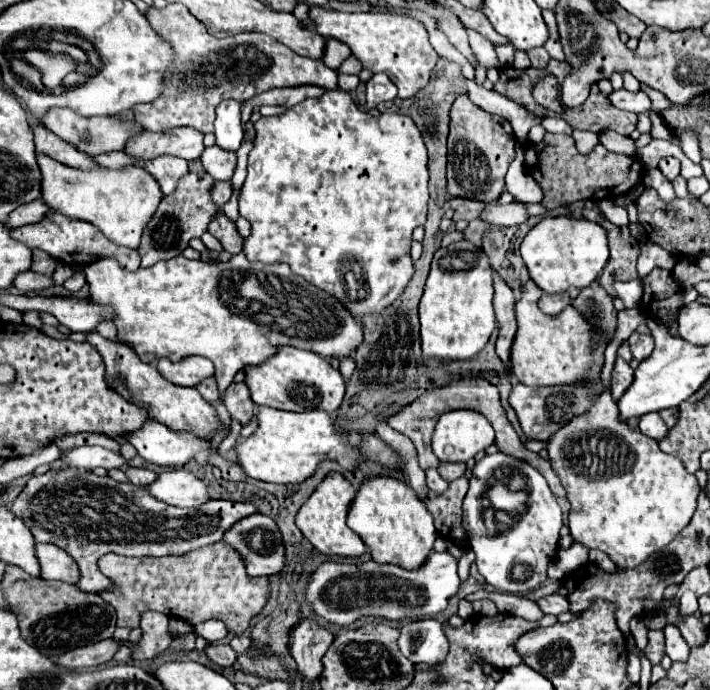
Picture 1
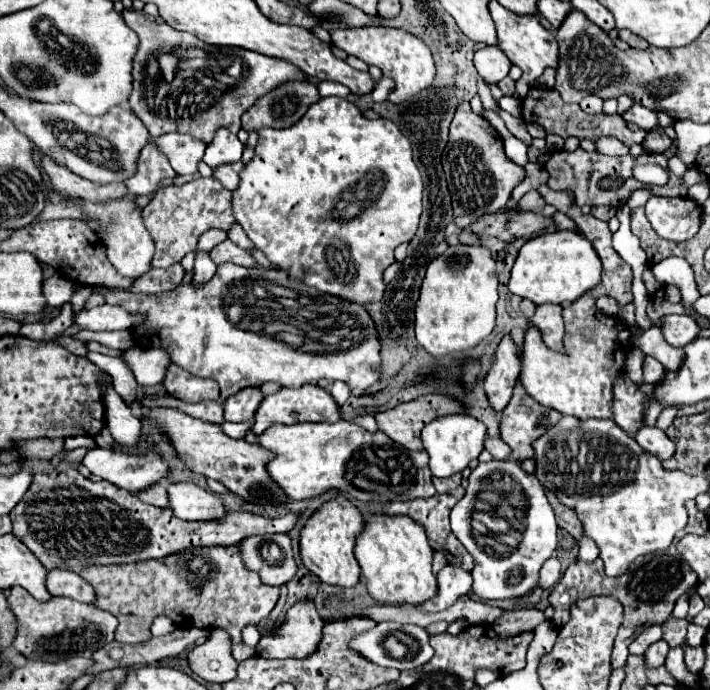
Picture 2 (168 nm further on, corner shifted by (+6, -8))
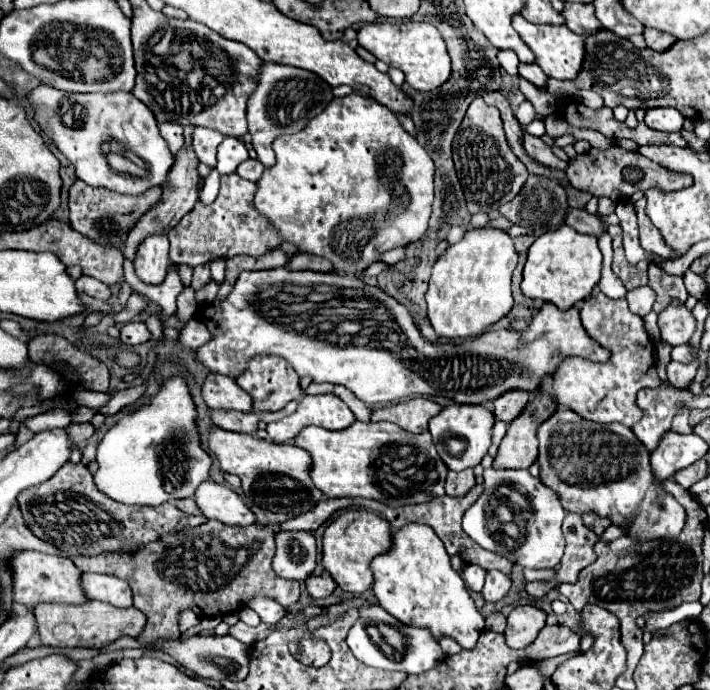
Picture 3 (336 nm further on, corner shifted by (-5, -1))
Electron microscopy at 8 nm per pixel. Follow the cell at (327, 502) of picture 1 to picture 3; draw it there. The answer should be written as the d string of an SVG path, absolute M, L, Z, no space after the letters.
M345 510L337 516L323 534L323 568L331 574L339 588L351 594L361 594L373 584L369 570L371 558L387 552L391 546L391 524L373 510Z

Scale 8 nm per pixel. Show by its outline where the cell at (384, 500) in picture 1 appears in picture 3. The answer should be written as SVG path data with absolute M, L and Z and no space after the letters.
M417 522L393 532L391 548L371 560L375 576L373 592L381 608L385 608L399 622L427 626L435 638L451 636L463 648L473 648L485 628L485 618L475 608L461 576L451 568L449 554L445 552L439 536Z

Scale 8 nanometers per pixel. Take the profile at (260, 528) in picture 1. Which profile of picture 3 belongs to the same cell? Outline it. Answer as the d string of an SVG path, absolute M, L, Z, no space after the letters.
M279 532L275 534L277 552L273 556L273 570L281 578L307 580L315 568L315 536L311 532Z

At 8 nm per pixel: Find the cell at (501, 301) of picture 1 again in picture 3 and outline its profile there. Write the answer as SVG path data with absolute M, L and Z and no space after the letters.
M509 390L507 394L501 394L493 400L493 414L503 422L511 422L515 416L521 414L527 400L529 394L525 390Z

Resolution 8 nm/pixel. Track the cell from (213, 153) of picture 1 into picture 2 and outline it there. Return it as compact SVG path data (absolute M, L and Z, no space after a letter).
M238 161L238 163L228 163L228 165L220 165L220 169L214 171L214 177L230 191L238 189L240 185L240 171L244 169L244 165Z

